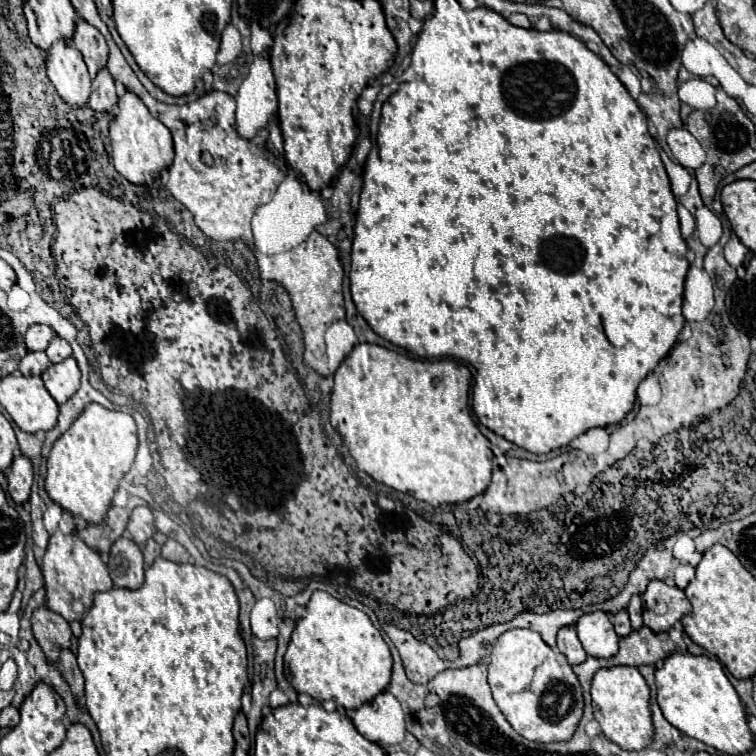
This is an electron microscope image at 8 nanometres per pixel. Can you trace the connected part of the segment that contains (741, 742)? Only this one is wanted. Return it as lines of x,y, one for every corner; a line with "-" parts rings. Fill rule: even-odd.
680,651
670,653
656,669
656,701
662,715
684,735
728,755
744,755
752,749
754,735
746,725
746,709
716,659

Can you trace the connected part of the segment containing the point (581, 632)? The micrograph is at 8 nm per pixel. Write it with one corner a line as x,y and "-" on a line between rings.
594,611
586,613
576,623
578,639
584,651
592,657
612,657
618,651
618,635
612,627
608,613

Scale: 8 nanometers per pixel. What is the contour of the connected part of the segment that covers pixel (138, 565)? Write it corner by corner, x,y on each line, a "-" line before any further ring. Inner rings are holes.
118,537
110,549
108,573
114,585
124,589
138,589
144,581
144,563
140,547
128,539

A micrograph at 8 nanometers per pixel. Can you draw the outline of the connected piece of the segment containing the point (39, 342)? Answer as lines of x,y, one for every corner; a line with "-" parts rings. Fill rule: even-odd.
30,325
26,331
26,347
30,351
44,351
54,337
54,329
48,325

